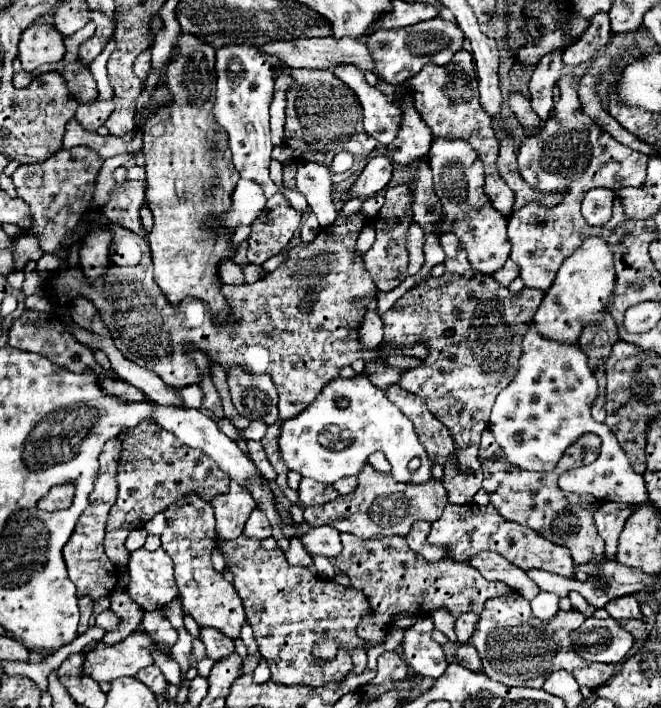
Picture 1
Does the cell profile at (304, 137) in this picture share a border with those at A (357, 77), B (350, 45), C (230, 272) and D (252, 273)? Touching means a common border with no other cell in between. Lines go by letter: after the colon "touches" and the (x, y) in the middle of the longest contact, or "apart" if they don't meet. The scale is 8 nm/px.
A: touches (359, 102)
B: touches (310, 68)
C: apart
D: apart

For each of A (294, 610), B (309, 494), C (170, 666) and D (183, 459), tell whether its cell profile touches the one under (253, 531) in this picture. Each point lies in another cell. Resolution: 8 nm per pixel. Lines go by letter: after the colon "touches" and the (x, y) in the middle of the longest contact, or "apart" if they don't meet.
A: touches (251, 538)
B: apart
C: apart
D: apart

